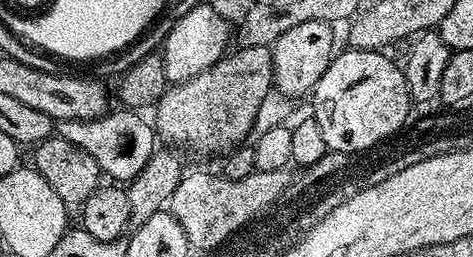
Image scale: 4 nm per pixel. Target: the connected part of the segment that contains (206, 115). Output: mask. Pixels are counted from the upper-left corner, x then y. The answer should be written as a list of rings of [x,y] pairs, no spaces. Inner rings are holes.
[[[243,45],[239,50],[228,52],[220,61],[213,67],[209,67],[205,71],[201,71],[201,75],[193,75],[193,79],[188,81],[180,81],[178,83],[168,84],[167,89],[161,95],[161,99],[156,101],[153,106],[153,128],[157,134],[158,140],[167,147],[178,147],[188,149],[191,153],[219,153],[218,155],[226,154],[228,151],[244,144],[252,136],[251,128],[255,125],[255,120],[259,117],[259,112],[263,109],[263,104],[267,101],[267,96],[273,93],[273,82],[275,72],[273,71],[273,55],[271,54],[271,46],[269,45]]]

